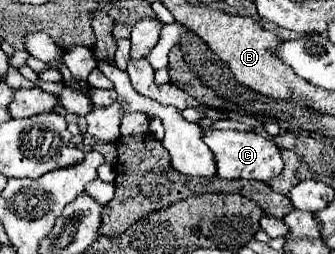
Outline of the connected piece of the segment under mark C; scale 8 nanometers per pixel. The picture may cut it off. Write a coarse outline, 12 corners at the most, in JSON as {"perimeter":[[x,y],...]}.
{"perimeter":[[209,131],[221,179],[271,181],[279,147],[253,131]]}

